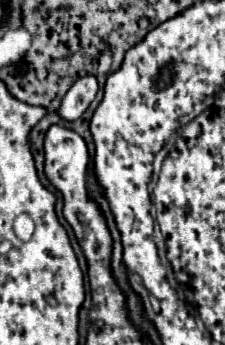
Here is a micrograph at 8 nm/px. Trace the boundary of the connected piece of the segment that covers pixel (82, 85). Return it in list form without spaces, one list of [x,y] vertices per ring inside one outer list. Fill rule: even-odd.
[[[90,74],[84,78],[78,78],[74,86],[66,92],[62,106],[60,106],[60,114],[64,114],[68,122],[80,118],[90,106],[90,102],[94,100],[94,96],[96,96],[96,78]]]

